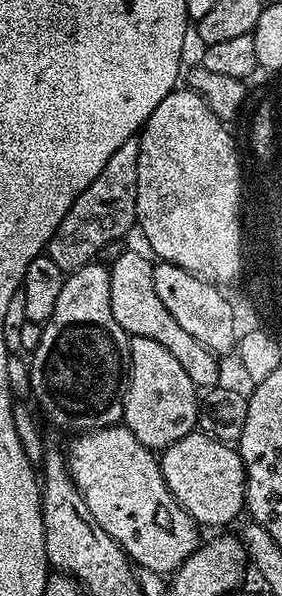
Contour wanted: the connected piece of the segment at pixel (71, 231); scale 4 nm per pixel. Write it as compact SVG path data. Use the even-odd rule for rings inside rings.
M133 138L122 142L110 162L102 166L102 174L76 196L74 206L66 210L66 218L58 222L58 230L50 238L46 254L63 272L77 272L83 264L93 263L107 244L120 240L136 224L136 187L138 186L138 154L140 141Z

